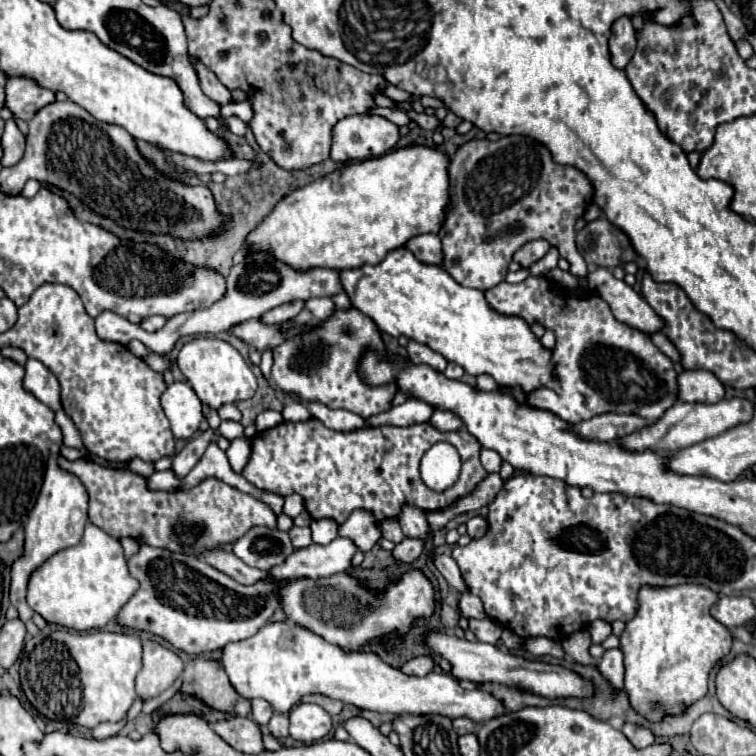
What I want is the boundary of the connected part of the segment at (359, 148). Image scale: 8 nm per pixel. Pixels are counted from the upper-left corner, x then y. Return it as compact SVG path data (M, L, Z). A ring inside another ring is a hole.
M350 115L332 127L330 159L370 159L390 151L400 139L398 127L384 117Z

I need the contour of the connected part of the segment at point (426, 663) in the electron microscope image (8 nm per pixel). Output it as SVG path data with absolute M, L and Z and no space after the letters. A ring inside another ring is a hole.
M420 655L420 657L410 659L408 663L404 663L402 671L404 671L406 675L424 677L424 675L428 675L434 667L436 667L436 663L434 663L434 657L432 657L432 655Z

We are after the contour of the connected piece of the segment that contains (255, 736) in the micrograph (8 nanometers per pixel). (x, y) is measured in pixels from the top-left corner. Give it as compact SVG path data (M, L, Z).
M230 717L212 723L212 729L234 749L242 753L260 753L264 749L262 745L262 733L260 727L250 717Z

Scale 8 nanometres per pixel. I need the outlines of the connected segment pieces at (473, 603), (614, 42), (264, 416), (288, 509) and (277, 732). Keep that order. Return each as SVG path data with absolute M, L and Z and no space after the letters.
M464 593L460 595L460 601L458 601L458 607L460 607L460 613L468 619L486 619L486 611L482 607L482 601L480 597L472 595L472 593Z
M620 17L612 25L612 37L610 37L610 53L612 53L612 63L620 69L626 67L630 57L634 55L636 49L636 31L632 27L630 17Z
M264 411L256 419L256 427L258 427L258 431L266 431L266 429L272 429L272 427L280 425L282 421L284 419L282 419L282 415L278 411Z
M294 493L285 497L283 513L294 519L294 517L298 517L302 511L304 511L304 499L302 499L300 495Z
M274 713L270 723L268 723L268 729L276 739L288 737L288 715L286 713Z

